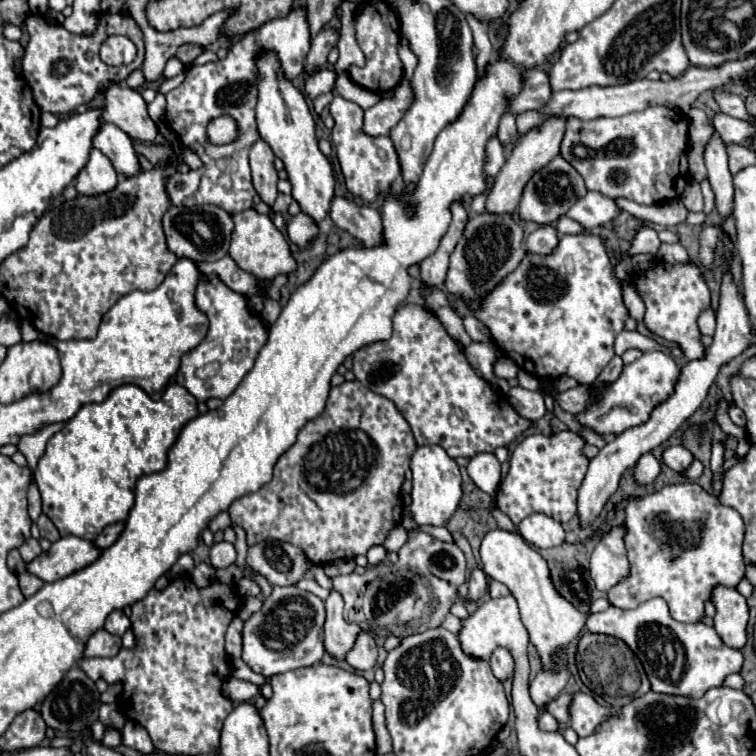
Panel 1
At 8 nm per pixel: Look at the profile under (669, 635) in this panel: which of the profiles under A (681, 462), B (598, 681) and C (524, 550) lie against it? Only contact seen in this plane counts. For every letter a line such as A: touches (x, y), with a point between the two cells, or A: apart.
A: apart
B: touches (631, 651)
C: touches (593, 613)

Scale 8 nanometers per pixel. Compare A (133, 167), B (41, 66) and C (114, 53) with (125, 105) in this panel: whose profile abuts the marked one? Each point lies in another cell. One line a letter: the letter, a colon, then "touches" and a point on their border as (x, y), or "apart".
A: touches (119, 128)
B: touches (111, 81)
C: apart

